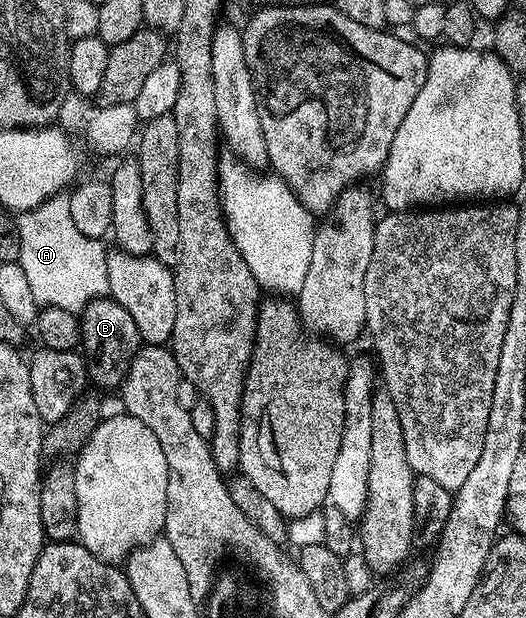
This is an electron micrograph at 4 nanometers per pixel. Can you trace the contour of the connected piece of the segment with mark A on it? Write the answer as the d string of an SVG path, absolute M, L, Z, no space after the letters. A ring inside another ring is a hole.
M49 196L41 205L22 212L16 222L19 231L17 261L27 275L27 284L38 306L50 305L77 313L89 301L108 294L106 242L87 237L75 227L68 196Z

